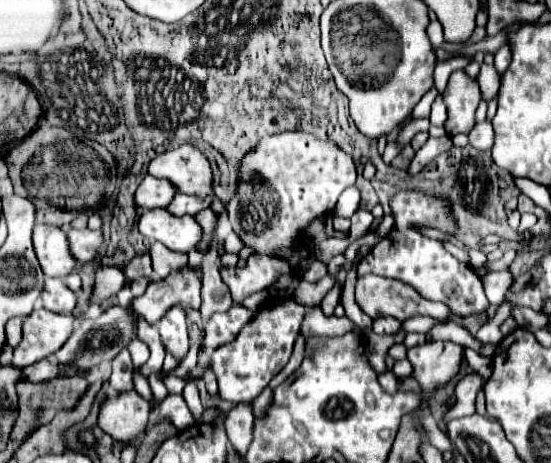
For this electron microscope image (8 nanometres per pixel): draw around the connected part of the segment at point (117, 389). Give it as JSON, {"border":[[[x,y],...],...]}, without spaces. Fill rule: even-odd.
{"border":[[[123,350],[115,360],[113,360],[113,372],[109,378],[111,394],[121,394],[133,390],[133,364],[129,350]]]}

